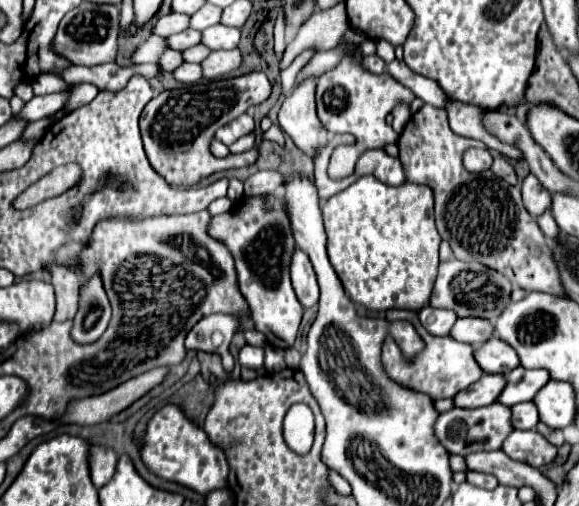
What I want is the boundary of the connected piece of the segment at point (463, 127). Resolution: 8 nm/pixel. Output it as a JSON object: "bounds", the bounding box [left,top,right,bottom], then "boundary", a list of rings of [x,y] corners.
{"bounds":[445,100,523,160],"boundary":[[[449,100],[445,110],[449,114],[449,124],[455,134],[481,140],[487,148],[495,152],[507,152],[507,158],[511,160],[523,160],[523,152],[515,144],[499,140],[483,126],[483,116],[487,112],[485,108],[479,108],[477,104],[461,104],[459,100]]]}

